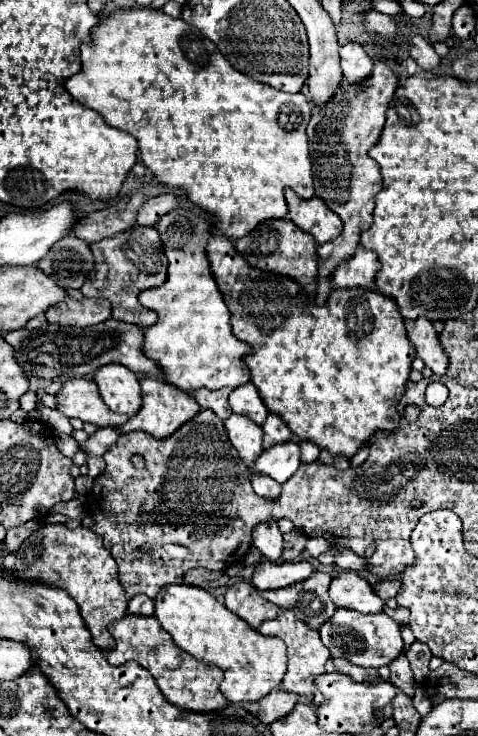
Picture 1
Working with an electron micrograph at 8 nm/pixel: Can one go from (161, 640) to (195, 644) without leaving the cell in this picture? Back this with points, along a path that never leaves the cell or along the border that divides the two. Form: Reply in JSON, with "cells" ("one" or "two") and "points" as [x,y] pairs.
{"cells":"two","points":[[154,616],[159,620],[161,627],[171,635],[177,647],[191,654],[198,662],[214,665],[223,670],[224,679],[219,689],[229,703]]}

